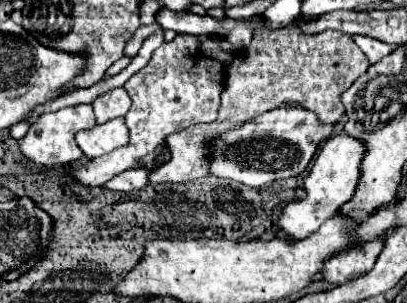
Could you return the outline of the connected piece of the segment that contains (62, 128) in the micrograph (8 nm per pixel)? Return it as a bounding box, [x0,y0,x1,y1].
[19,104,97,166]

